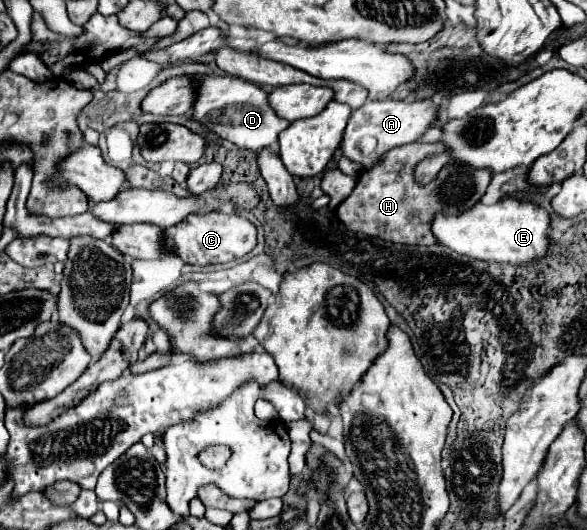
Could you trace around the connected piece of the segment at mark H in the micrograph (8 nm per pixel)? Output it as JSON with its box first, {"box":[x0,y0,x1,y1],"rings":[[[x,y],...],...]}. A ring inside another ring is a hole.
{"box":[335,143,491,245],"rings":[[[409,143],[385,153],[383,161],[371,169],[365,169],[357,177],[357,185],[351,195],[335,209],[337,219],[351,231],[363,233],[369,237],[381,237],[391,243],[405,245],[433,245],[437,239],[433,237],[431,223],[437,213],[457,215],[465,209],[471,209],[485,195],[487,185],[491,181],[489,169],[473,169],[467,165],[451,163],[447,165],[437,181],[429,185],[419,185],[413,179],[413,169],[417,161],[425,157],[445,153],[445,145],[441,143]]]}

